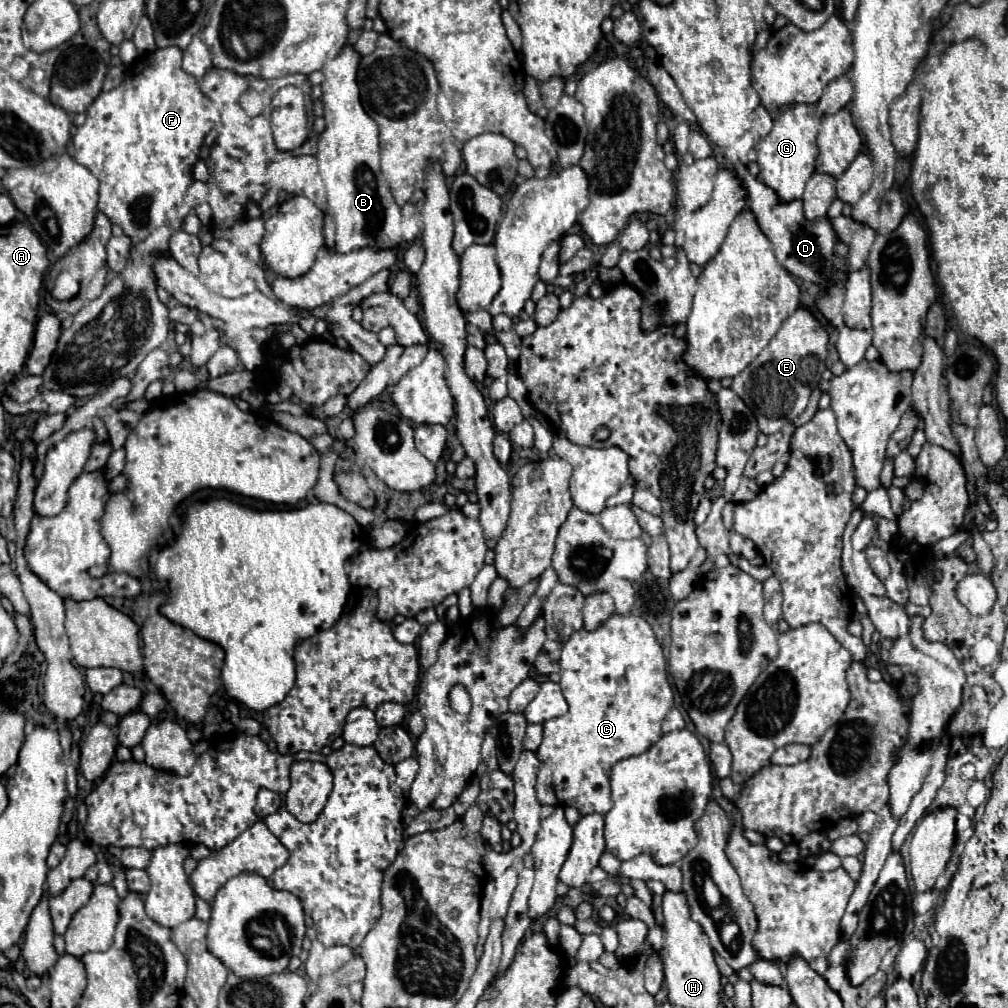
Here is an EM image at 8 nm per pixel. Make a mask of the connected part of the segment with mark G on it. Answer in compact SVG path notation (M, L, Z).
M794 104L774 120L774 128L760 144L760 182L770 186L784 202L802 198L804 184L814 174L818 158L816 132L814 106Z

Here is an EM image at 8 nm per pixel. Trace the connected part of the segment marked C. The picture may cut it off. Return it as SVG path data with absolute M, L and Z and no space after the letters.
M612 614L602 626L598 626L596 630L586 630L586 628L582 628L582 630L578 630L578 632L574 632L572 636L570 636L570 640L564 644L564 648L562 648L562 656L560 656L560 686L562 686L562 694L564 694L564 698L568 700L568 712L564 714L564 716L560 716L560 718L552 718L552 720L546 720L544 722L544 738L542 738L542 744L540 744L540 748L536 750L536 756L538 756L538 760L542 762L542 764L546 764L550 770L552 770L552 784L554 784L554 792L556 792L556 798L558 798L558 804L562 804L562 806L572 806L572 808L576 808L576 810L580 810L582 814L592 814L592 812L598 812L598 814L606 814L610 808L612 808L612 800L610 800L610 768L618 762L618 760L624 760L624 758L630 758L630 756L638 756L638 754L642 754L642 752L646 752L652 744L656 744L658 740L660 740L660 736L662 736L662 728L660 728L660 724L662 724L662 720L666 718L666 714L670 712L670 708L674 706L674 692L672 692L672 686L670 686L670 682L668 682L668 677L671 677L671 681L673 683L674 690L678 692L678 688L676 688L676 684L674 684L674 678L672 678L672 674L668 672L668 659L667 659L667 669L666 669L666 660L664 660L664 652L662 652L662 646L656 642L656 638L654 638L654 632L652 632L652 628L650 628L650 624L644 620L644 618L640 618L640 616L634 616L634 614L626 614L626 616L622 616L622 614Z

